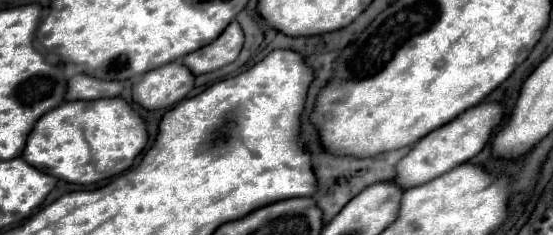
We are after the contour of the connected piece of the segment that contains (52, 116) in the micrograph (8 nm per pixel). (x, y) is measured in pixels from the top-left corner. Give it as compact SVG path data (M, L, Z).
M121 96L101 100L71 100L47 112L33 126L23 160L65 182L95 184L129 170L147 146L147 124Z

